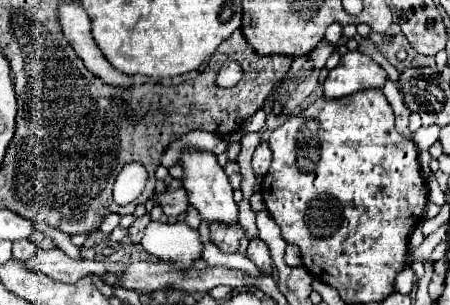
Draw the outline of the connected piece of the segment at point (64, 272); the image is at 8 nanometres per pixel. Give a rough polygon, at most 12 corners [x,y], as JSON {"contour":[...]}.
{"contour":[[38,251],[22,261],[36,273],[76,283],[106,269],[120,271],[124,263],[70,259],[64,251]]}

